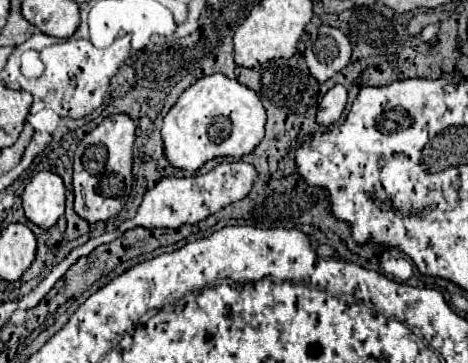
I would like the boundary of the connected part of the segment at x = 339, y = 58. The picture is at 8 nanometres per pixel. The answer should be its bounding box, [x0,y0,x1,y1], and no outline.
[305,25,351,83]

